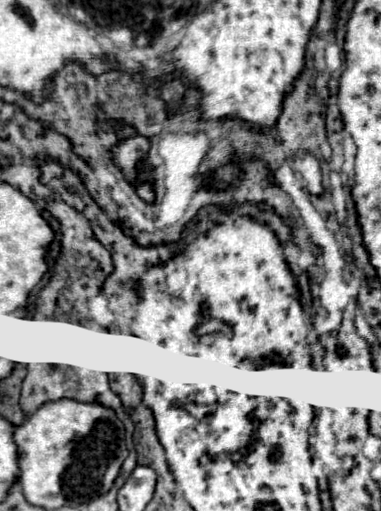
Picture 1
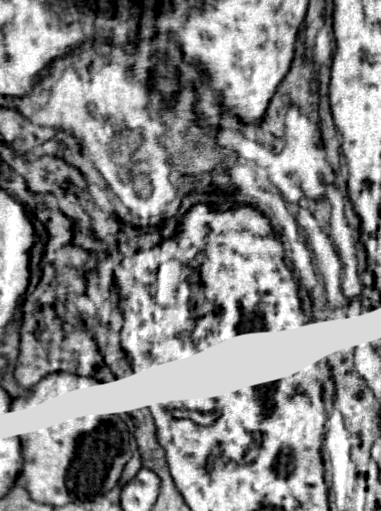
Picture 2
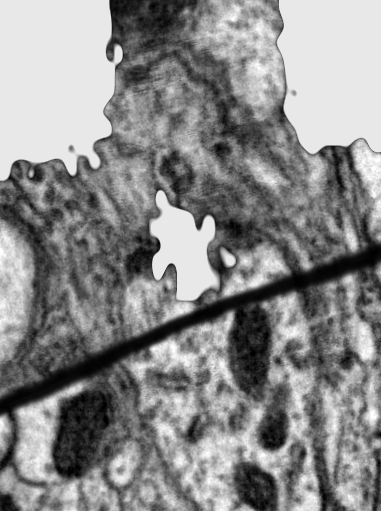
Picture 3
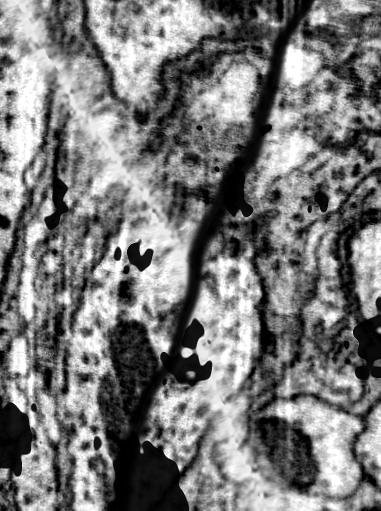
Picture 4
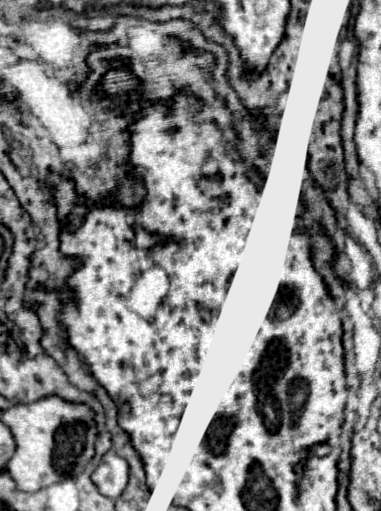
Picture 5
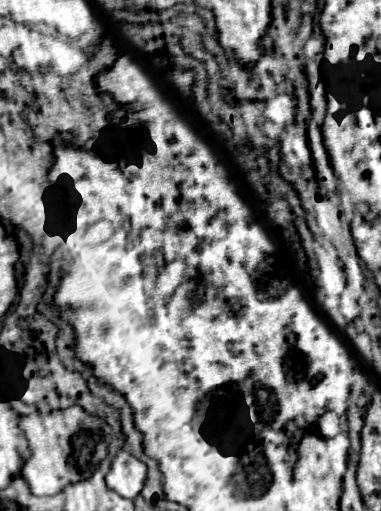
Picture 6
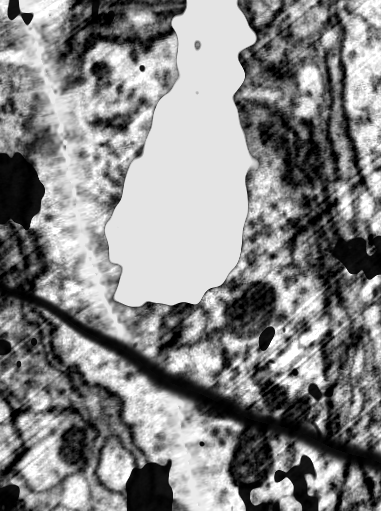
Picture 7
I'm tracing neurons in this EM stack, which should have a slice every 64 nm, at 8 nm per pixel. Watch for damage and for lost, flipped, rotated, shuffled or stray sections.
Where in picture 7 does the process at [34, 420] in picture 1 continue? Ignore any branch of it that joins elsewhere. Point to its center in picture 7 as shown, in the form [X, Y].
[54, 440]

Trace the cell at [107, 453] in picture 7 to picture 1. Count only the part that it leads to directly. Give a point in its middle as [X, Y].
[139, 492]

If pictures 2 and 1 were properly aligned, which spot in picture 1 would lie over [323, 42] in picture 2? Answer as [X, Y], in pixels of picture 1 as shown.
[331, 53]

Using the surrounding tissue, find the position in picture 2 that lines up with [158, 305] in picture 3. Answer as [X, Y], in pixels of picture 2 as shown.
[146, 277]

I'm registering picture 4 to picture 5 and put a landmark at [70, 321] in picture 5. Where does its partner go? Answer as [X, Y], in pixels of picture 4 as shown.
[280, 328]

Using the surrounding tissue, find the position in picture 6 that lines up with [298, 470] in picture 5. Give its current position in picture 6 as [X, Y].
[299, 451]

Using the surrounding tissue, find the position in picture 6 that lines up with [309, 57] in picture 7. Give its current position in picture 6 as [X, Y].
[291, 66]

